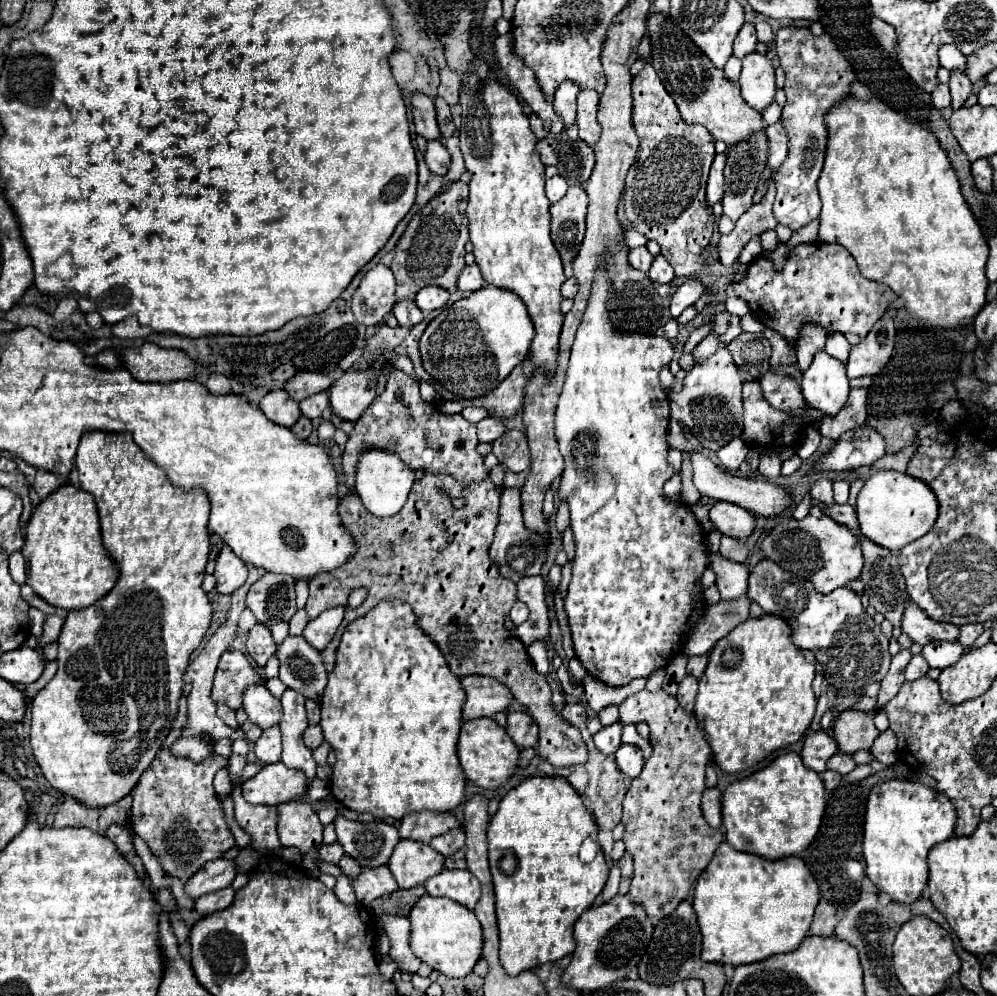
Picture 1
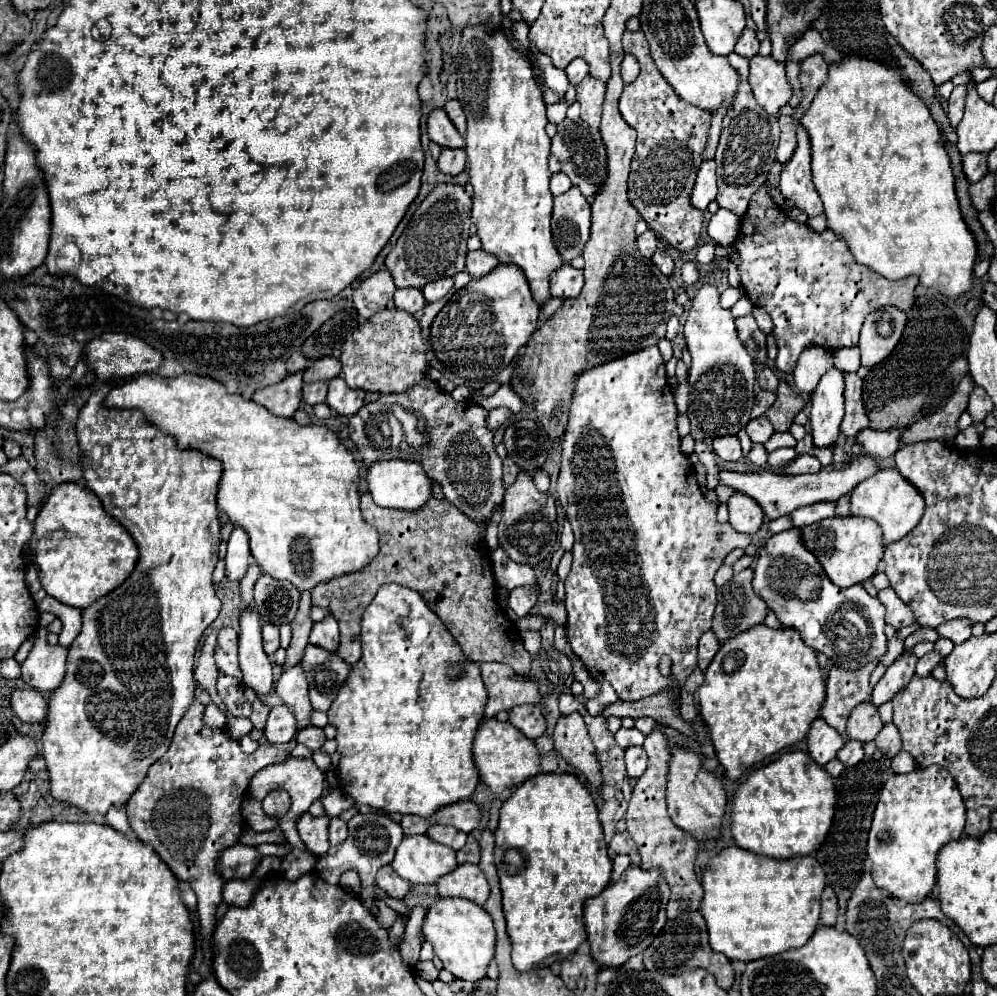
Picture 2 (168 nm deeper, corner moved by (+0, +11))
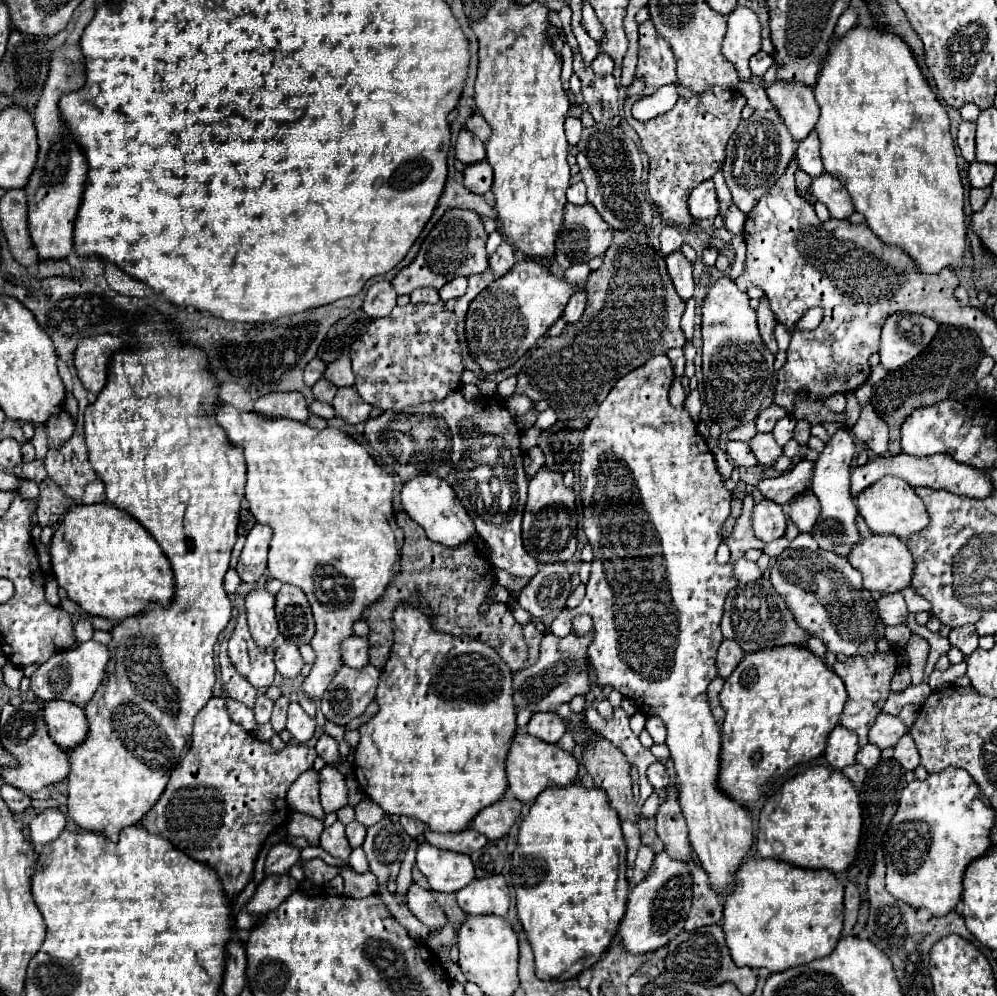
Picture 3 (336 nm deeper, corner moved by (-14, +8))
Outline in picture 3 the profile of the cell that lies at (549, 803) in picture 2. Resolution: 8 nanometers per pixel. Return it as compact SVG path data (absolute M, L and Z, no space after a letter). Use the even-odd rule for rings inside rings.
M580 784L564 788L554 786L540 792L520 824L512 868L518 918L534 952L536 976L542 980L566 980L594 966L614 938L628 898L626 844L618 814L608 806L606 792L602 792L602 788L584 788Z

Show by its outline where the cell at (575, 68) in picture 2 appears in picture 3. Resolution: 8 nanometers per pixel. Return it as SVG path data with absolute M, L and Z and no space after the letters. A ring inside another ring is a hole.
M598 54L596 60L592 62L592 70L594 70L596 74L600 74L600 76L604 76L604 74L612 74L614 64L612 64L612 60L610 60L606 54Z

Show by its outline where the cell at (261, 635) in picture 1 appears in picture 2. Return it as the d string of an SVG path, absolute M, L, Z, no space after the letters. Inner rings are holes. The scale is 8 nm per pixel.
M264 625L262 627L262 637L264 637L264 651L266 655L272 655L276 649L280 649L280 635L276 625Z

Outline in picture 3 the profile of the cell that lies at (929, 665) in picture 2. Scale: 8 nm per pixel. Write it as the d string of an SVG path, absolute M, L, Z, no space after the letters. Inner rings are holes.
M960 662L960 664L952 664L948 670L944 670L944 672L940 672L940 670L934 670L932 674L930 674L930 680L928 680L928 684L930 684L930 688L932 690L940 690L940 688L946 688L946 686L952 686L954 684L954 680L958 678L958 676L962 676L966 672L966 662Z

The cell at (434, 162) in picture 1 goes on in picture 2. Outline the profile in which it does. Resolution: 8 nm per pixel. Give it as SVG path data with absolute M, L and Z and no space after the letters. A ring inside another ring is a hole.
M442 149L438 167L442 173L458 175L466 169L466 151L464 149Z

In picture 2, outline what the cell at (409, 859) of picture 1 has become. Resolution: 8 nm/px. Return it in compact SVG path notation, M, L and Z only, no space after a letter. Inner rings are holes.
M426 835L404 837L392 861L392 869L414 885L436 883L440 877L454 871L456 865L456 851Z

